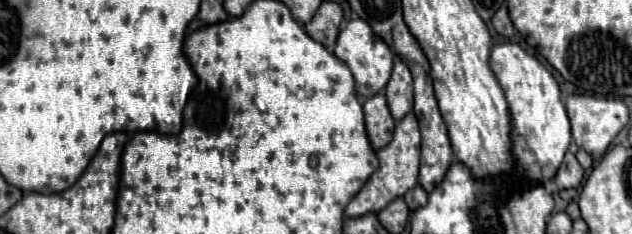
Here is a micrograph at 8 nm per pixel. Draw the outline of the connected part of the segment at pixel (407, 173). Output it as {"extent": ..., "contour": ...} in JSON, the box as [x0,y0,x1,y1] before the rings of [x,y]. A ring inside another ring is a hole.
{"extent":[344,113,420,217],"contour":[[[408,113],[396,125],[394,139],[384,149],[380,149],[376,155],[380,159],[380,167],[370,175],[370,179],[358,191],[358,195],[348,203],[348,207],[344,209],[346,217],[358,217],[358,215],[366,215],[366,213],[378,213],[390,201],[394,201],[396,197],[402,197],[406,191],[410,191],[416,185],[418,163],[420,163],[420,129],[418,129],[418,121],[416,121],[414,113]]]}

